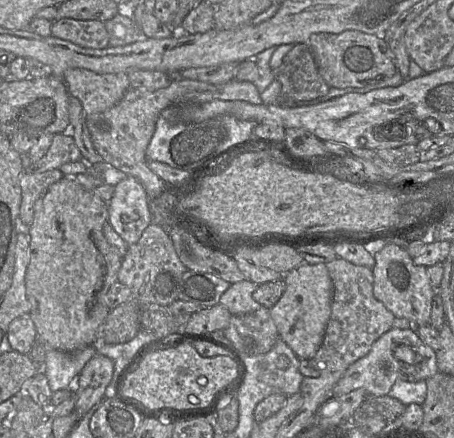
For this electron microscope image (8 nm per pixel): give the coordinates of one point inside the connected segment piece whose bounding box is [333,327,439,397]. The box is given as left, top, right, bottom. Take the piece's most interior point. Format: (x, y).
(376, 372)

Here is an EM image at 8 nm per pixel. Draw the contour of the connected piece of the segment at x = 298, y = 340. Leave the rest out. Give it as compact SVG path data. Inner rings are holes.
M303 263L283 275L285 291L279 301L269 309L279 337L300 360L315 356L322 345L327 323L331 316L333 282L325 263Z

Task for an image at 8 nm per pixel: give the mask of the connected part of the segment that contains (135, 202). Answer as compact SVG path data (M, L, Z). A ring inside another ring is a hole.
M127 176L114 186L113 197L107 203L107 207L107 222L128 245L136 243L143 231L152 223L150 199L143 185L134 177Z

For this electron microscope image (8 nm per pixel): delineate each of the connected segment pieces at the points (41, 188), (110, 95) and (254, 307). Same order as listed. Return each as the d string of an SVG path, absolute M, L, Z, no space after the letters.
M59 169L45 172L24 172L20 178L20 220L30 225L34 218L34 204L47 188L64 177Z
M70 68L64 72L63 81L69 95L81 102L86 115L113 107L130 89L126 73L97 74L86 69Z
M249 280L233 283L222 294L219 304L226 307L231 315L244 315L255 312L264 307L252 297L258 286L257 283Z

